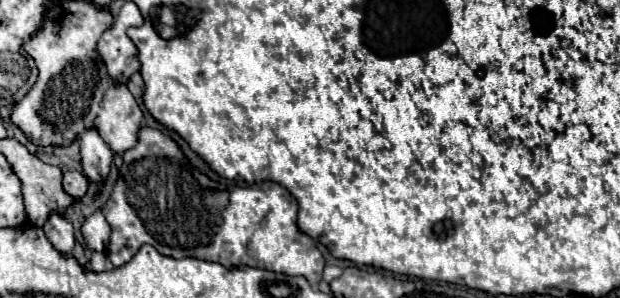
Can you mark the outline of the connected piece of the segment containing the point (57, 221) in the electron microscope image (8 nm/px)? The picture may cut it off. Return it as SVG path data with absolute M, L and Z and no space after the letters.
M53 213L49 217L49 221L43 227L45 237L49 239L49 243L63 255L69 257L75 245L75 237L73 237L73 227L67 219L63 219L59 213Z

